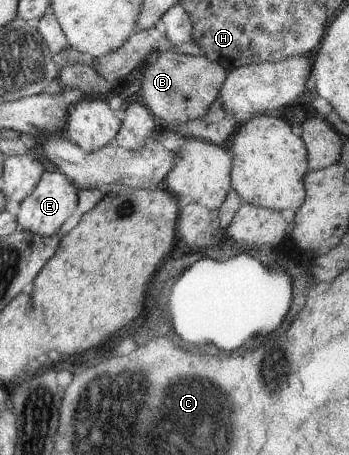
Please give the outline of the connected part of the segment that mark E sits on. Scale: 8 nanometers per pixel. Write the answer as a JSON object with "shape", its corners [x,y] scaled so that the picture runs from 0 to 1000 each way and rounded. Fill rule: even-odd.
{"shape":[[[155,371],[152,380],[129,374],[100,420],[57,442],[60,459],[46,475],[49,505],[86,508],[117,521],[152,521],[181,499],[181,490],[203,481],[203,473],[215,468],[215,455],[223,448],[223,418],[212,402],[203,402],[192,387],[169,374]]]}

